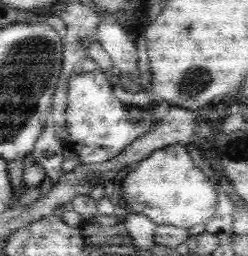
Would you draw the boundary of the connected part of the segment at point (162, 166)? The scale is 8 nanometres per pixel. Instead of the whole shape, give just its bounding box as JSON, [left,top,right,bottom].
[121,142,219,229]

